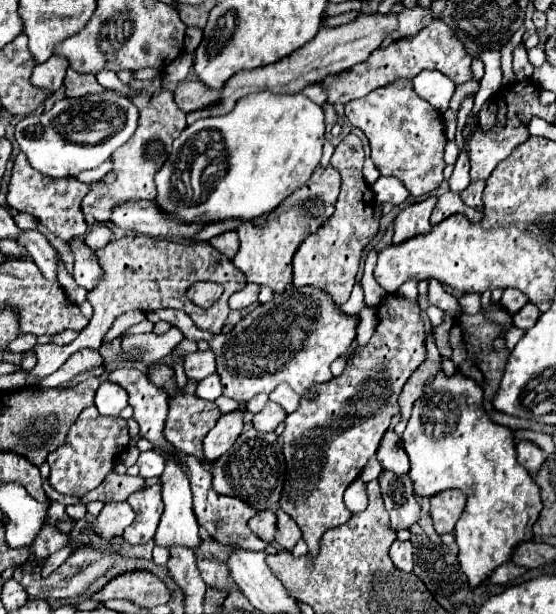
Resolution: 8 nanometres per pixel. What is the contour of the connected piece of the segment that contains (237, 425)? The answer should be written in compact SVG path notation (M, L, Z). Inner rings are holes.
M239 402L237 410L227 412L217 420L217 424L209 430L209 434L203 440L203 452L207 460L219 458L223 452L231 448L231 444L243 430L243 416L245 416L245 402Z

